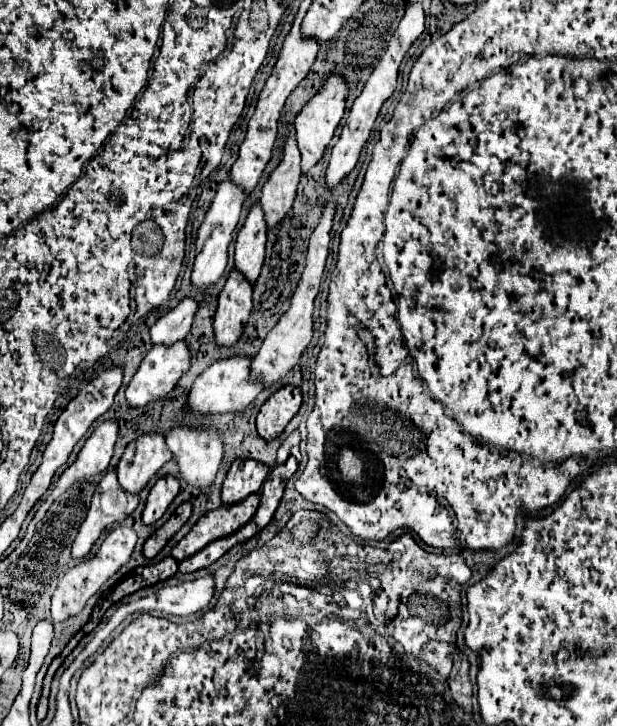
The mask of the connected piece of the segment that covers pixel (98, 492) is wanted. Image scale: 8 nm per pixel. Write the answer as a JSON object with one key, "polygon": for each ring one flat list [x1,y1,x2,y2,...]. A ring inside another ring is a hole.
{"polygon":[[109,469,99,481,93,493,89,513,81,523,79,533,73,541,73,557,83,559,91,551,99,535,105,531,105,527,129,517,137,509,137,505,139,505,139,495,125,491,117,483,115,469]]}

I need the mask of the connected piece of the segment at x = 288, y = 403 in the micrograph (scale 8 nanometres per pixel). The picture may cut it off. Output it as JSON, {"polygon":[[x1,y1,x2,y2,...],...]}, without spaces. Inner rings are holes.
{"polygon":[[285,385,275,391,261,407,257,415,257,431,263,439,273,441,285,429,285,425,293,419,293,415,301,407,301,389,293,385]]}

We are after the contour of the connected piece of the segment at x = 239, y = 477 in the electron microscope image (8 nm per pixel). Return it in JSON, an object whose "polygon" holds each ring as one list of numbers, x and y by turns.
{"polygon":[[235,459,223,481,223,503,233,505,243,501,251,493,257,493,267,475,269,467,265,467,263,463,257,463,253,459]]}

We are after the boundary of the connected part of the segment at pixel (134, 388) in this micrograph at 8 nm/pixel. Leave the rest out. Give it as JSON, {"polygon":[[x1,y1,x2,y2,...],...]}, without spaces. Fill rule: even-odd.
{"polygon":[[185,341,175,343,175,347,165,347,165,345,153,345,153,349,147,353,147,357,141,361,137,373,133,375,125,395,129,405,133,407,143,407,149,401,161,399,165,397,181,379,181,375,185,375,185,371,189,371,189,347]]}

